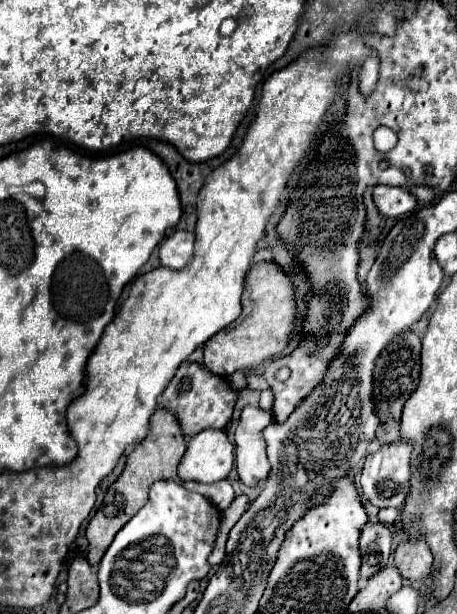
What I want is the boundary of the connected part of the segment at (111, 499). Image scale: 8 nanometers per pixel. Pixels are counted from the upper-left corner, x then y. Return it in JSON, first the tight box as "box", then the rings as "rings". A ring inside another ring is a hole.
{"box":[87,409,185,565],"rings":[[[157,409],[151,415],[151,427],[149,427],[147,437],[143,439],[143,443],[137,443],[135,449],[127,455],[127,465],[125,465],[121,477],[107,489],[103,505],[97,509],[95,517],[91,519],[91,523],[87,527],[87,539],[89,539],[87,561],[89,561],[89,565],[99,563],[99,559],[103,557],[103,551],[107,551],[107,543],[111,543],[111,539],[115,539],[119,527],[123,527],[123,523],[127,523],[127,519],[131,519],[131,515],[135,515],[135,511],[139,511],[147,503],[149,487],[155,481],[159,481],[159,479],[179,481],[177,465],[179,465],[183,453],[185,453],[185,437],[179,429],[179,421],[175,419],[175,415],[171,411]]]}

